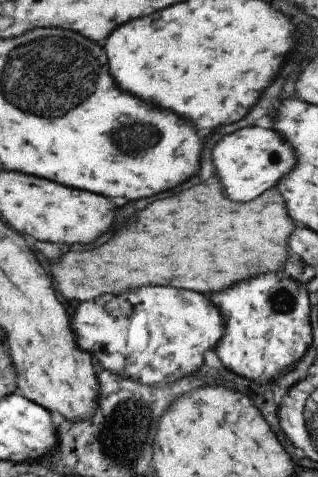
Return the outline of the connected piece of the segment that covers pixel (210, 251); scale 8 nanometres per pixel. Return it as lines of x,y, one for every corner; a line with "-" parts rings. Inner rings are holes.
212,180
210,184
198,184
150,202
102,246
66,252
56,258
50,274
58,294
68,302
86,302
106,292
118,294
154,284
206,294
222,290
232,282
242,282
242,278
282,272
286,258
290,258
286,240
296,224
286,214
276,186
250,202
238,204
226,200
218,190
218,182

